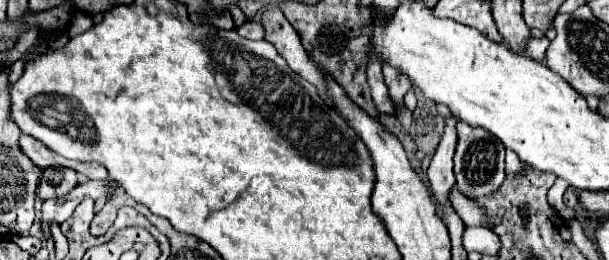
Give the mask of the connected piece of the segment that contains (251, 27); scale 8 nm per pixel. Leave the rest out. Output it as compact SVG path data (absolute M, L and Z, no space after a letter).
M243 22L241 26L237 26L239 34L245 36L245 38L251 38L251 40L257 40L257 38L263 38L265 30L263 30L263 24L261 22Z

